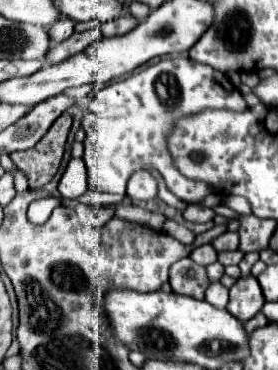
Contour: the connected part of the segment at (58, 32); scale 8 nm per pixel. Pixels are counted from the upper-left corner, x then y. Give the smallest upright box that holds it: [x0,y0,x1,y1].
[49,19,75,43]

